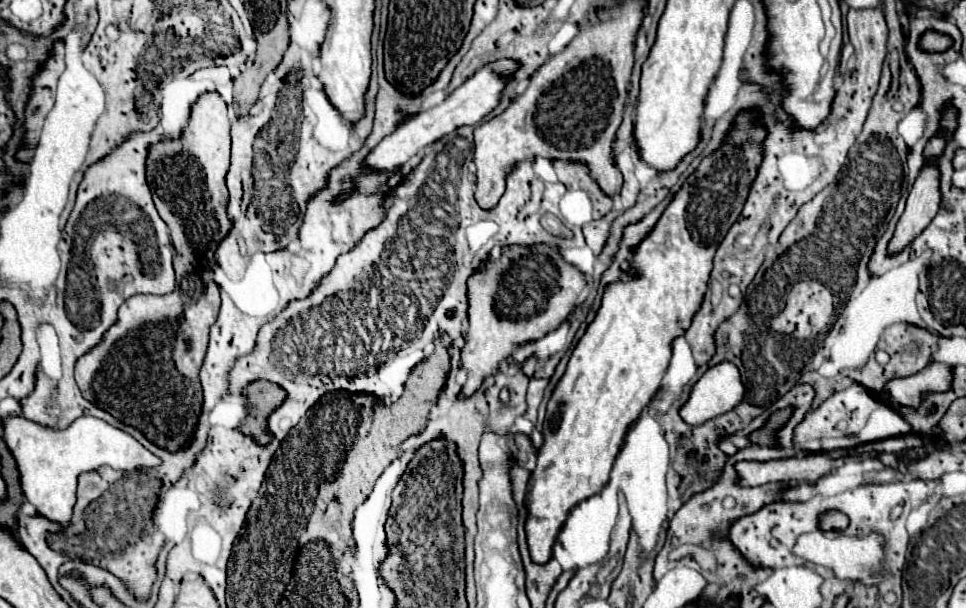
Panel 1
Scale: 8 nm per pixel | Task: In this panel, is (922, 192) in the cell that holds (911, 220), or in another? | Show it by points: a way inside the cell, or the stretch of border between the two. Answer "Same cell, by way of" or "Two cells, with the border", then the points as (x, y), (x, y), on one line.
Same cell, by way of (920, 206)

